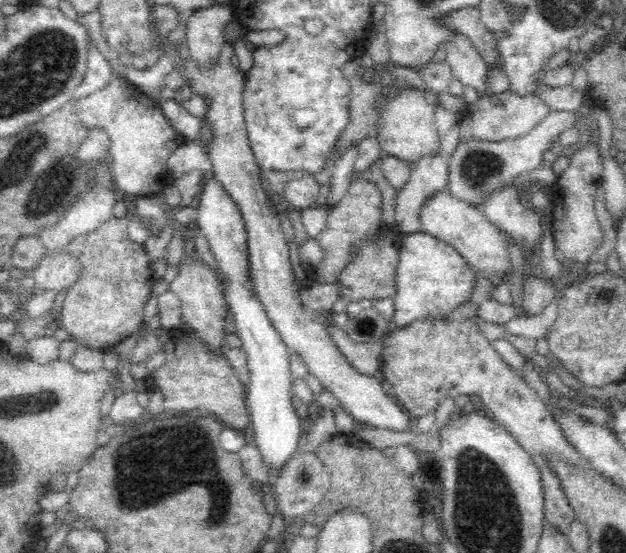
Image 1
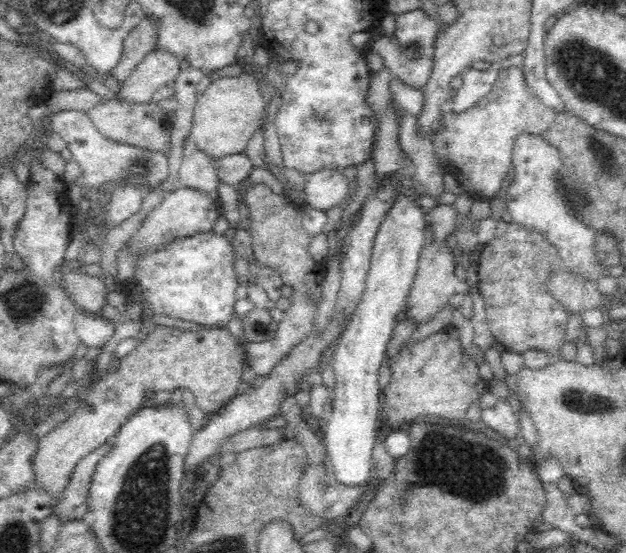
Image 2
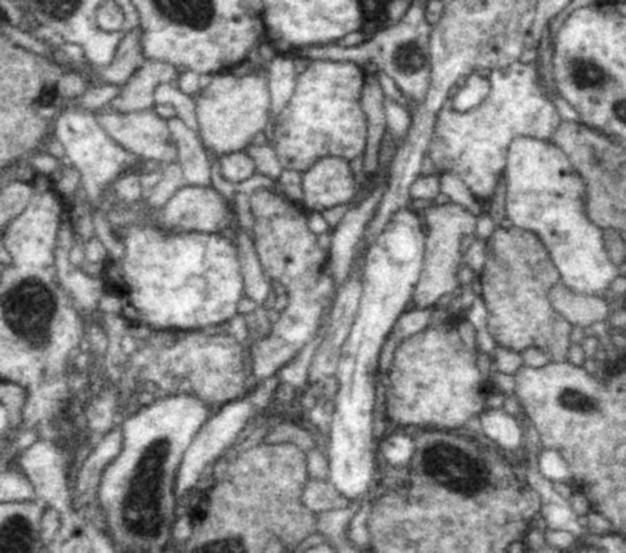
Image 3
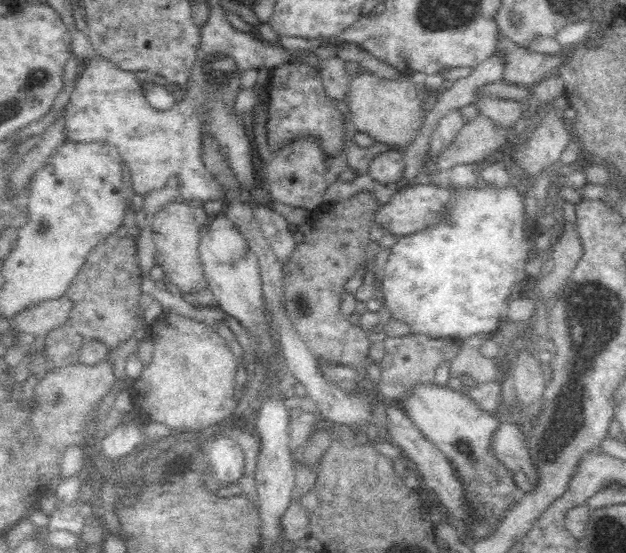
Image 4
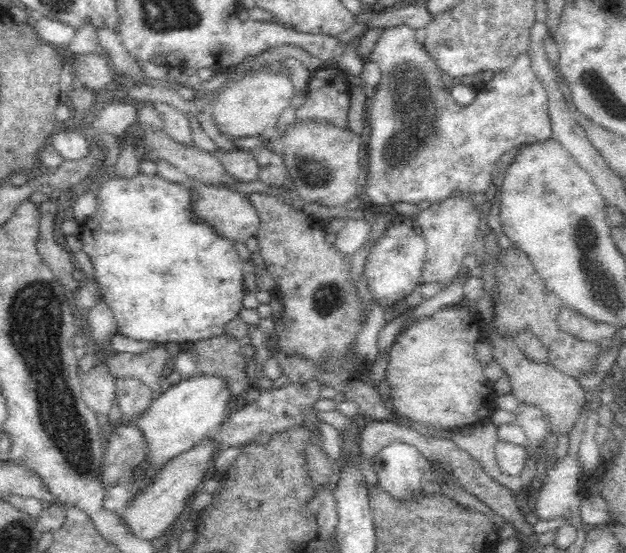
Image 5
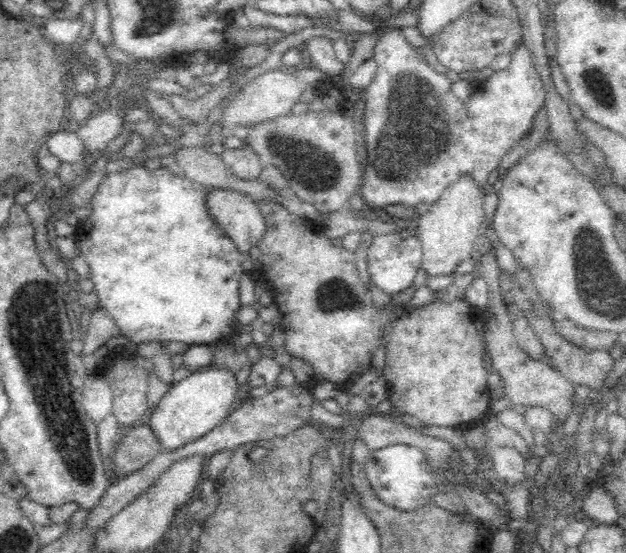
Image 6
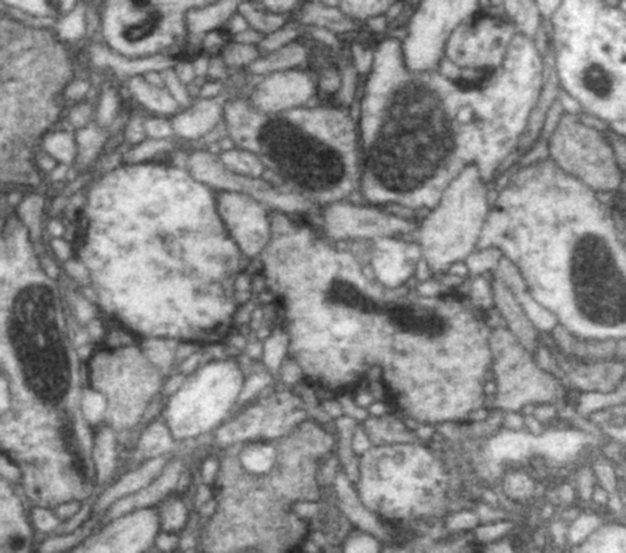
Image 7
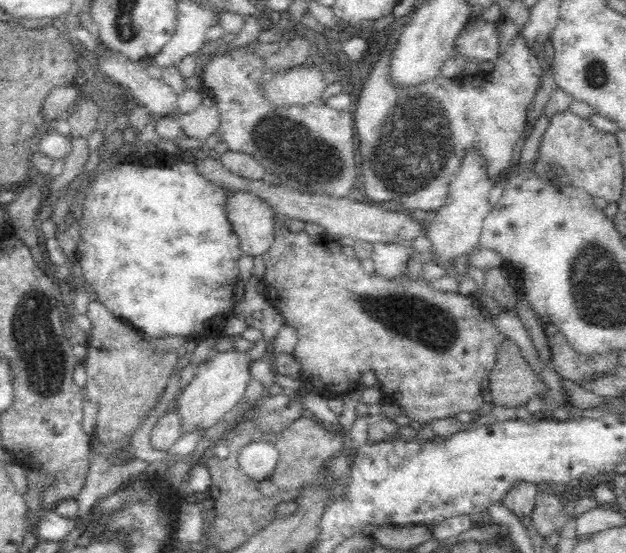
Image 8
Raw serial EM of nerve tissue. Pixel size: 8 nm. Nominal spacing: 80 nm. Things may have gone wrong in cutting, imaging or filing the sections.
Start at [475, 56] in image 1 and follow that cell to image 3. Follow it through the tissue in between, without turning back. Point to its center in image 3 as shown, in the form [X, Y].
[137, 94]

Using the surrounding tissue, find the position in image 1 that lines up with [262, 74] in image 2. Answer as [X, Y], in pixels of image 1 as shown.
[363, 74]

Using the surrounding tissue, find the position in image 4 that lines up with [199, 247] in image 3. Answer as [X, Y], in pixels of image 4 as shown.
[426, 247]

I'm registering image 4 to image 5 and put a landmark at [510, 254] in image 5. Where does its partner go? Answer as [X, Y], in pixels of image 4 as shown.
[115, 254]

